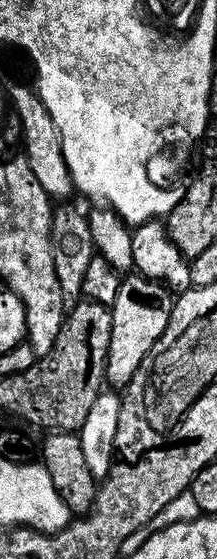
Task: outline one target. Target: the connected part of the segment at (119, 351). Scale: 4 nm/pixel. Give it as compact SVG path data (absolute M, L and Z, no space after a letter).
M132 273L123 278L120 291L111 305L112 336L109 339L105 369L105 382L109 388L122 391L131 382L132 375L139 369L144 356L152 349L152 344L156 343L168 325L173 298L171 290L165 285L149 280L142 274Z

